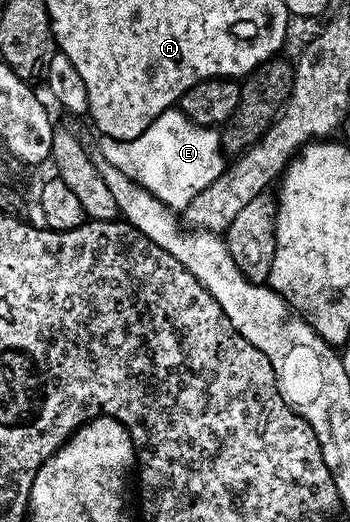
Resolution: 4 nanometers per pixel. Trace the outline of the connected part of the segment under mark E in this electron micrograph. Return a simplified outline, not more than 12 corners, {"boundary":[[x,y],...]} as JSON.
{"boundary":[[162,112],[106,160],[183,212],[226,169],[221,131]]}

